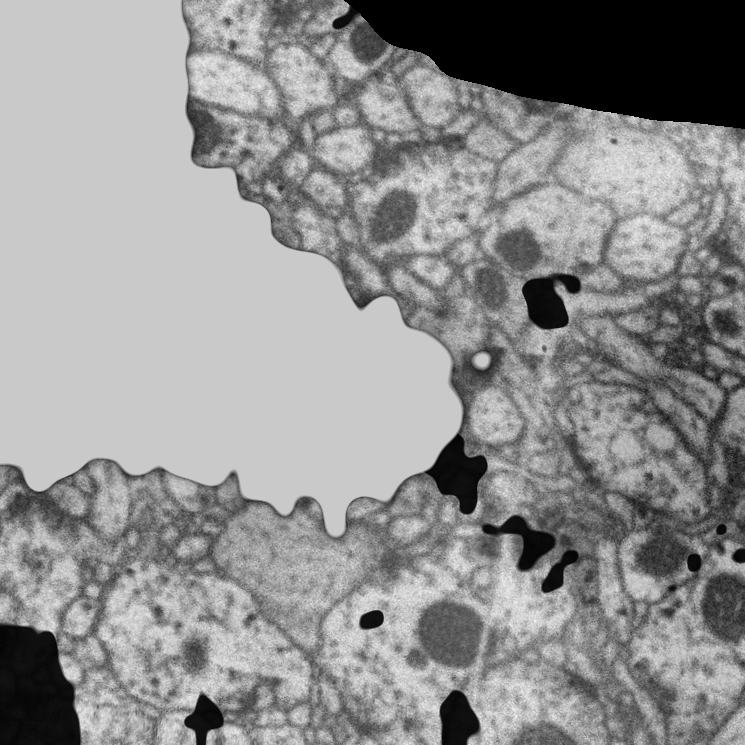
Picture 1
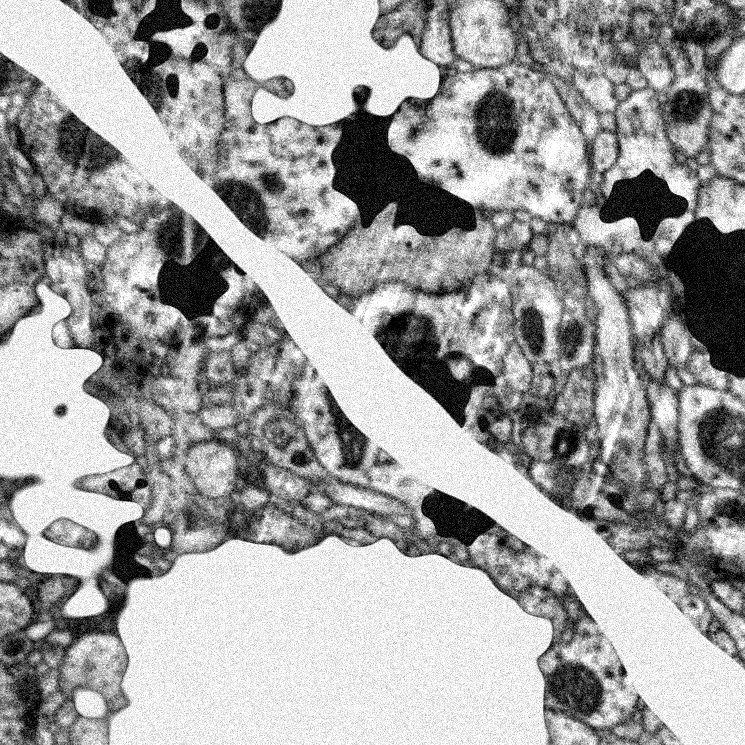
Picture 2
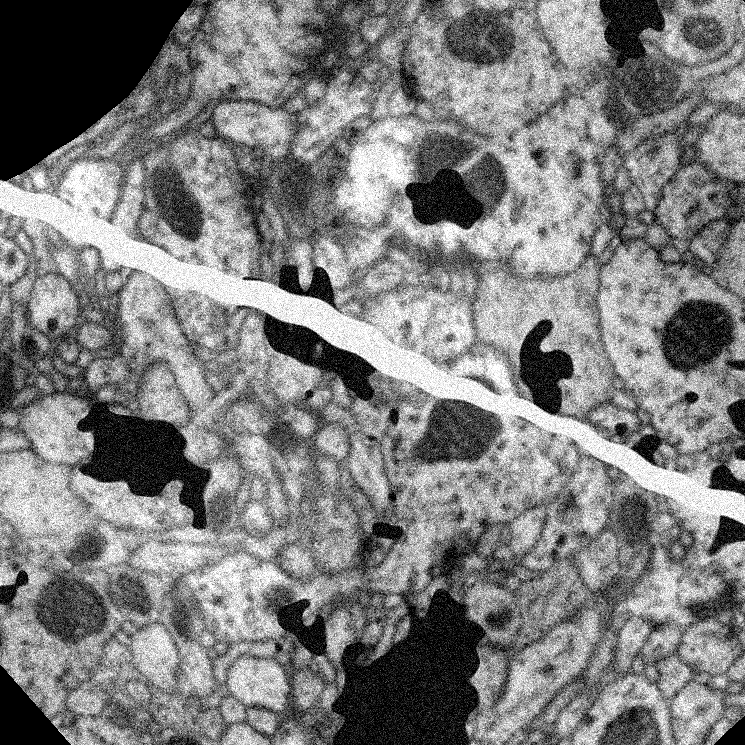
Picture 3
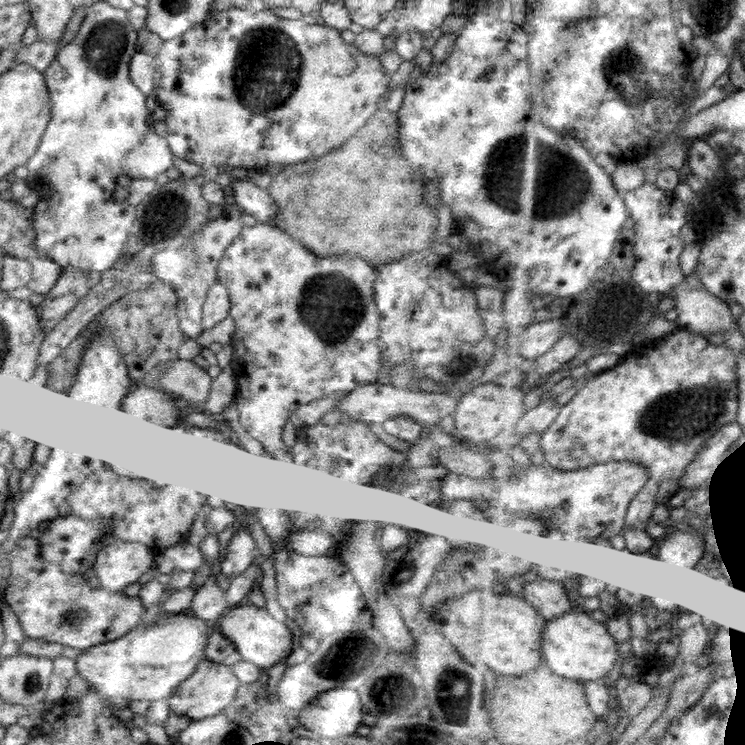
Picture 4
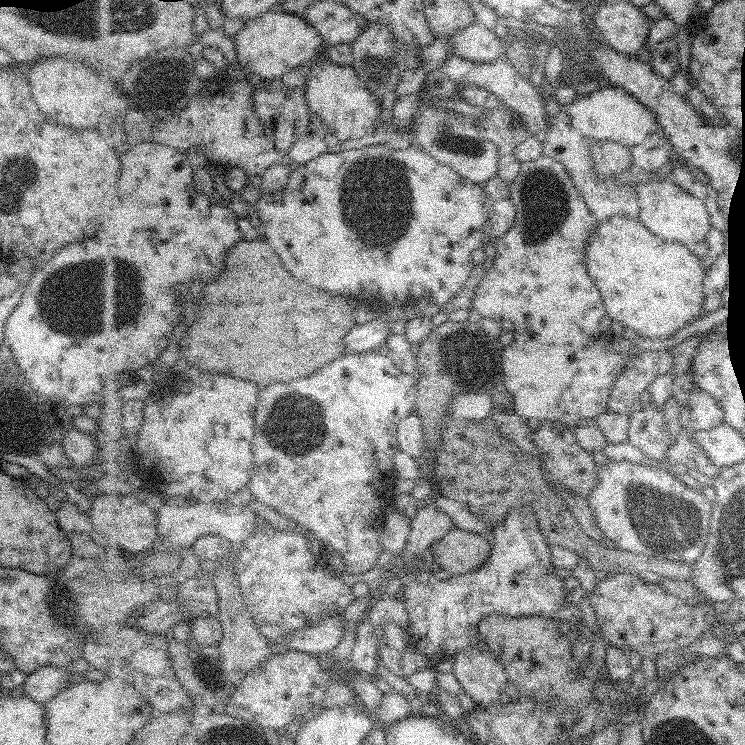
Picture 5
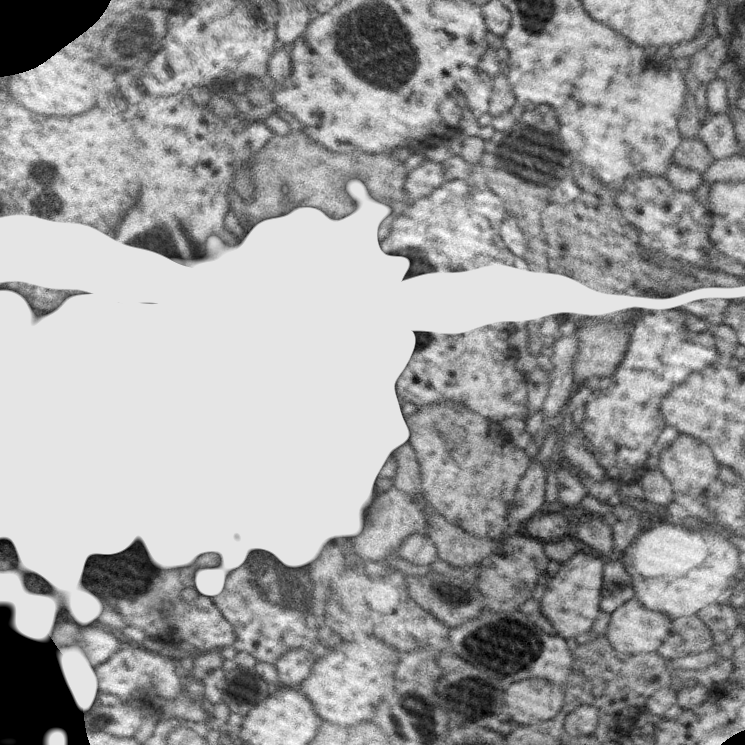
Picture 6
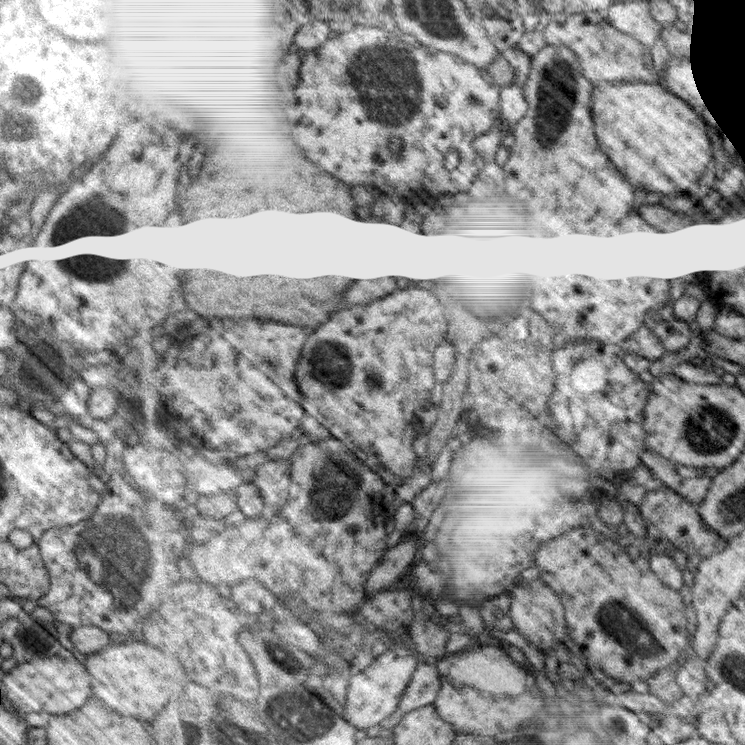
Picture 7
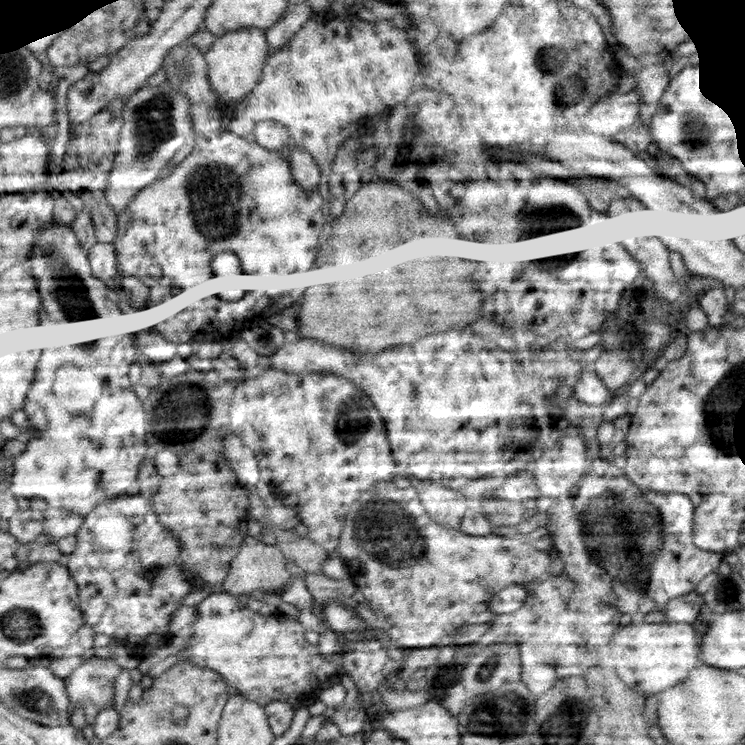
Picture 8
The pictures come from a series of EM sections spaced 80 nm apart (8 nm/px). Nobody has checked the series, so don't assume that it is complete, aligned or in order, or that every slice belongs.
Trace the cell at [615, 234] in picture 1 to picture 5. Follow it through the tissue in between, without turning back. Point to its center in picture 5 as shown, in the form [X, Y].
[11, 730]

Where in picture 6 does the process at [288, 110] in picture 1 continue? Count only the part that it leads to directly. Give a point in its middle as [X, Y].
[633, 628]

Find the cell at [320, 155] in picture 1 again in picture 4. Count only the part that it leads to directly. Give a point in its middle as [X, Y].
[260, 641]

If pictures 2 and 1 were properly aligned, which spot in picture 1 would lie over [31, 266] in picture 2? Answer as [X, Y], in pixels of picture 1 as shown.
[648, 642]

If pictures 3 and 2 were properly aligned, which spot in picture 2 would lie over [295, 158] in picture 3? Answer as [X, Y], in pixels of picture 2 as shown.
[74, 340]

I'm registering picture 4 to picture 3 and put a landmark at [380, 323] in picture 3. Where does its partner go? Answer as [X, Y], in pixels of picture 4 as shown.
[450, 337]

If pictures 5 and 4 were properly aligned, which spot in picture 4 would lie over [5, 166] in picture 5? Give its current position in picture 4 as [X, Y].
[639, 61]

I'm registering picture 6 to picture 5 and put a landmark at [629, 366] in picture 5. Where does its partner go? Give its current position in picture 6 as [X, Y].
[680, 83]

